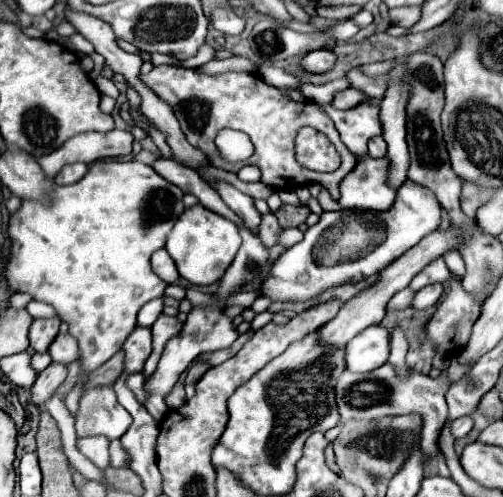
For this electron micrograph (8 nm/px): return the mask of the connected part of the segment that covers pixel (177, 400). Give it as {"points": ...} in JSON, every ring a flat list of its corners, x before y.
{"points":[[185,375,179,379,179,383,177,383,177,387,173,387,173,391,167,395,167,405,171,407,171,409,179,409,183,403,185,403,185,391,183,391,183,379,185,379]]}

